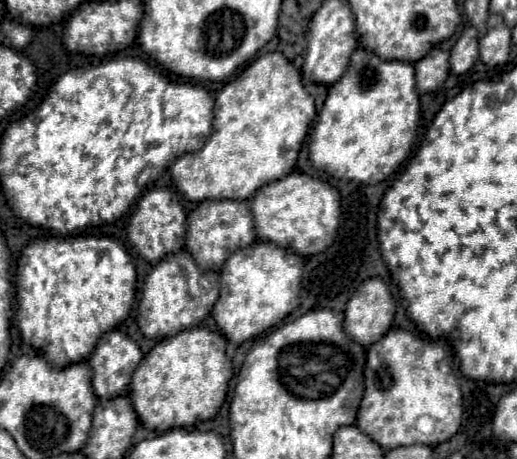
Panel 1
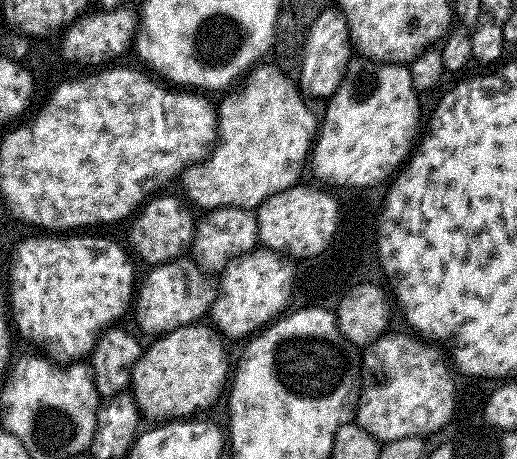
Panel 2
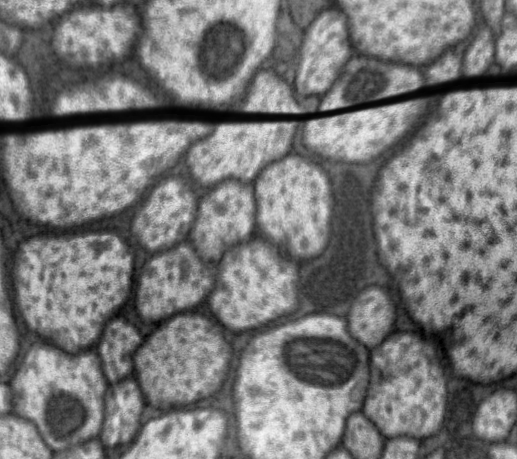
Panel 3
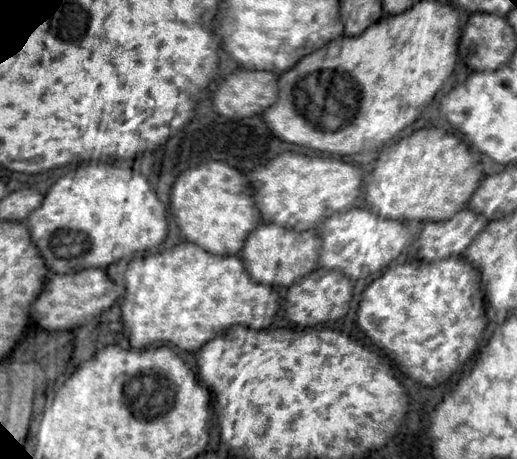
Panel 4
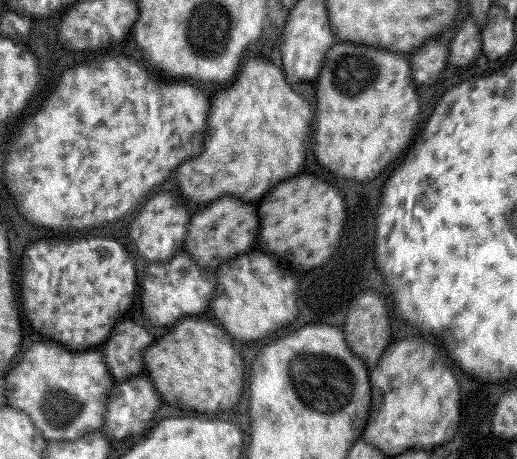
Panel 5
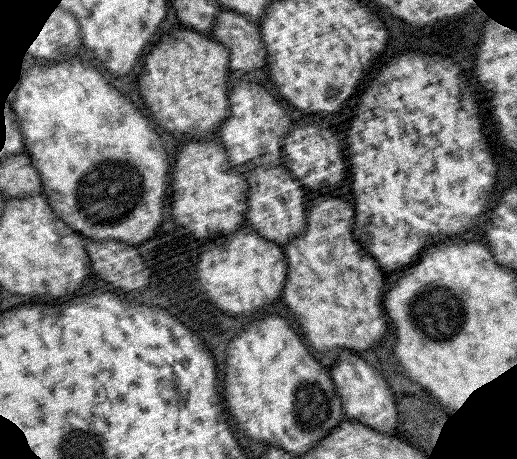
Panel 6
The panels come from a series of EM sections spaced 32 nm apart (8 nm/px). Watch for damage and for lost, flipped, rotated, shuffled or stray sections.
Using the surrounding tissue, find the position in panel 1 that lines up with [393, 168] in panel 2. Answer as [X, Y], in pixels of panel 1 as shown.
[390, 170]

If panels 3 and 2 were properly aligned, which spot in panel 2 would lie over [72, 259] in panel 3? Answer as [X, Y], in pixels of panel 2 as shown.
[69, 261]

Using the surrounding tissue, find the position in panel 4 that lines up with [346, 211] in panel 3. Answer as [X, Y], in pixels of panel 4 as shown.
[179, 160]

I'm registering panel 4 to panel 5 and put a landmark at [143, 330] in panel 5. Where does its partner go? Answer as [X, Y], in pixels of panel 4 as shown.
[422, 236]

